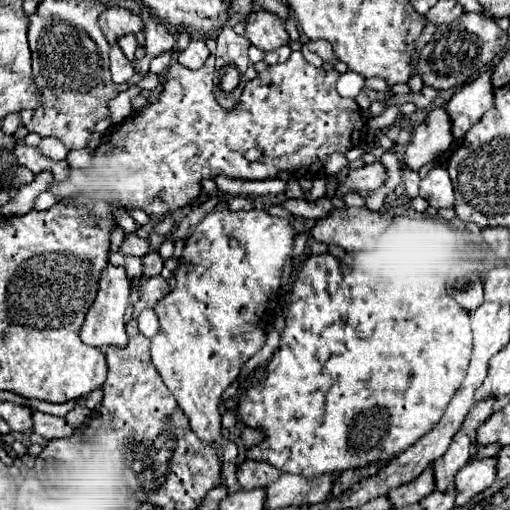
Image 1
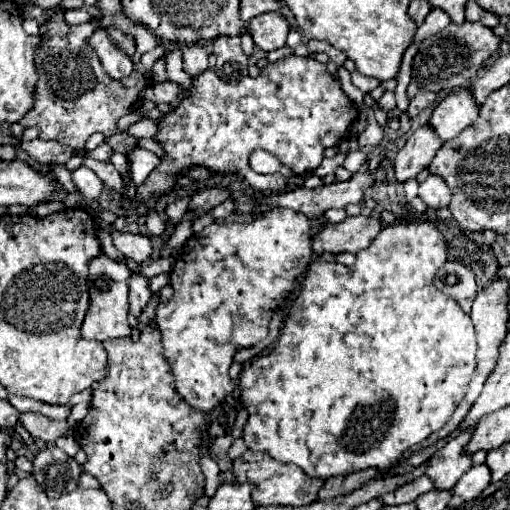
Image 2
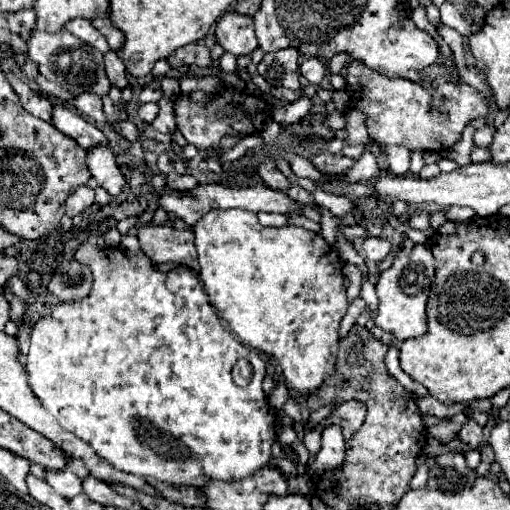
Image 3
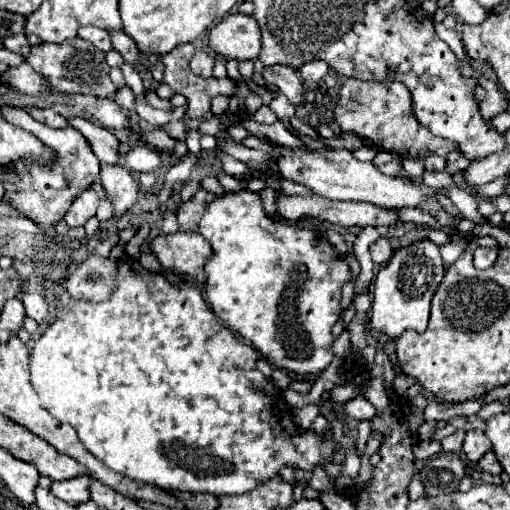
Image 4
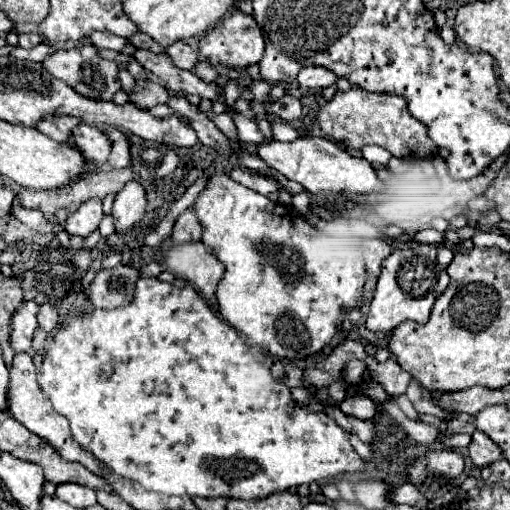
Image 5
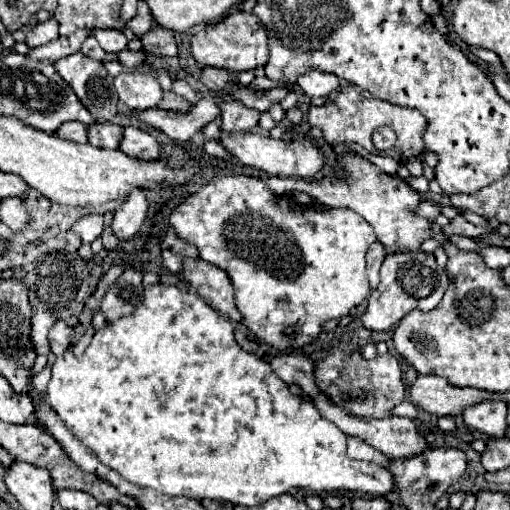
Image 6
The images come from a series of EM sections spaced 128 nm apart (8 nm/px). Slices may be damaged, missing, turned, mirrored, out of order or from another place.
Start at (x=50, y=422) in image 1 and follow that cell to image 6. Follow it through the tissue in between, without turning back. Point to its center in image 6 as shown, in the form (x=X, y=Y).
(x=501, y=455)

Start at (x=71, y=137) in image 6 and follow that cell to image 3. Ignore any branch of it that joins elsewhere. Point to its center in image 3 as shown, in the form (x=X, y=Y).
(x=37, y=106)

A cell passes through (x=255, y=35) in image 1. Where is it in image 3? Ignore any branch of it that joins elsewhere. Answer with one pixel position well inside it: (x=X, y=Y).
(x=236, y=33)

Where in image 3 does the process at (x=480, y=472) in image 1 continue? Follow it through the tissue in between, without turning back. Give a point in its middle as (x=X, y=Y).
(x=39, y=489)

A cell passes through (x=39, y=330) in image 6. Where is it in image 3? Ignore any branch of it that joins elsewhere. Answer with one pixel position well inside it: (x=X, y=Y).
(x=0, y=313)

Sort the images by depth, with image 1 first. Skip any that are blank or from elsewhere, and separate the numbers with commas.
1, 2, 3, 4, 5, 6

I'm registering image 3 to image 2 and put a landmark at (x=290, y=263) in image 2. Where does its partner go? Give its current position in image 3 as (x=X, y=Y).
(x=219, y=263)

